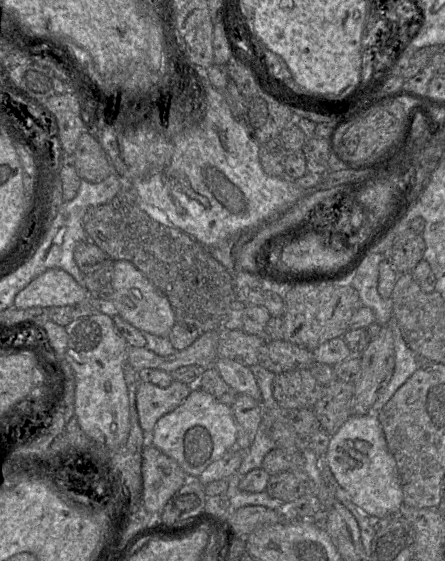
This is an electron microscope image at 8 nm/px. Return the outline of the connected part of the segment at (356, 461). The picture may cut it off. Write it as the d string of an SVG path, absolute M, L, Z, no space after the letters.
M377 414L352 415L330 436L325 457L338 484L364 513L370 517L383 518L399 511L403 505L403 492L398 467Z

